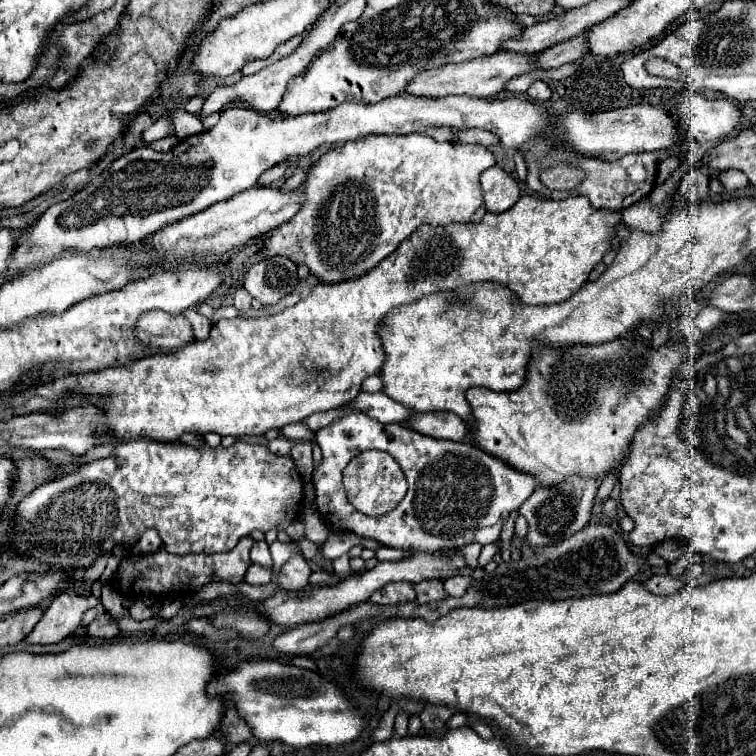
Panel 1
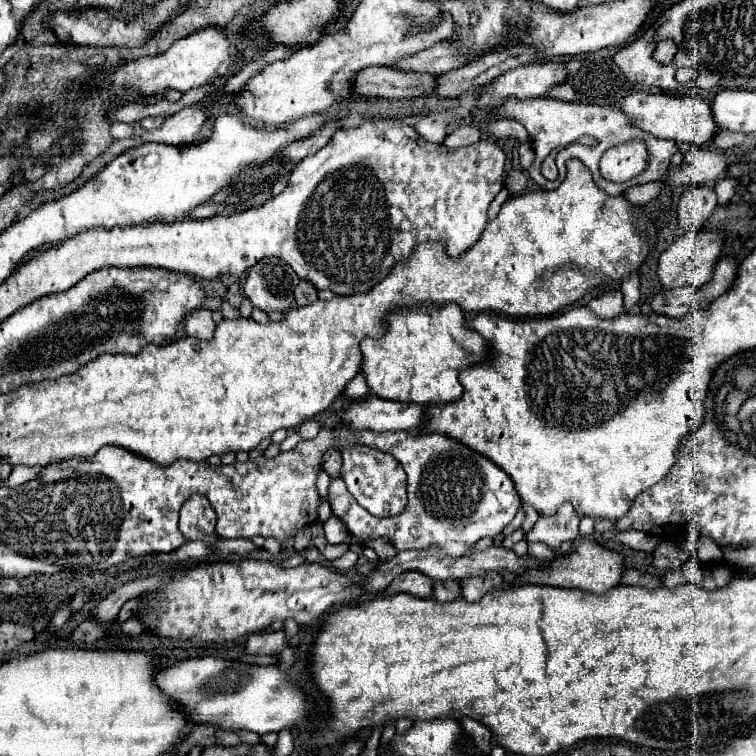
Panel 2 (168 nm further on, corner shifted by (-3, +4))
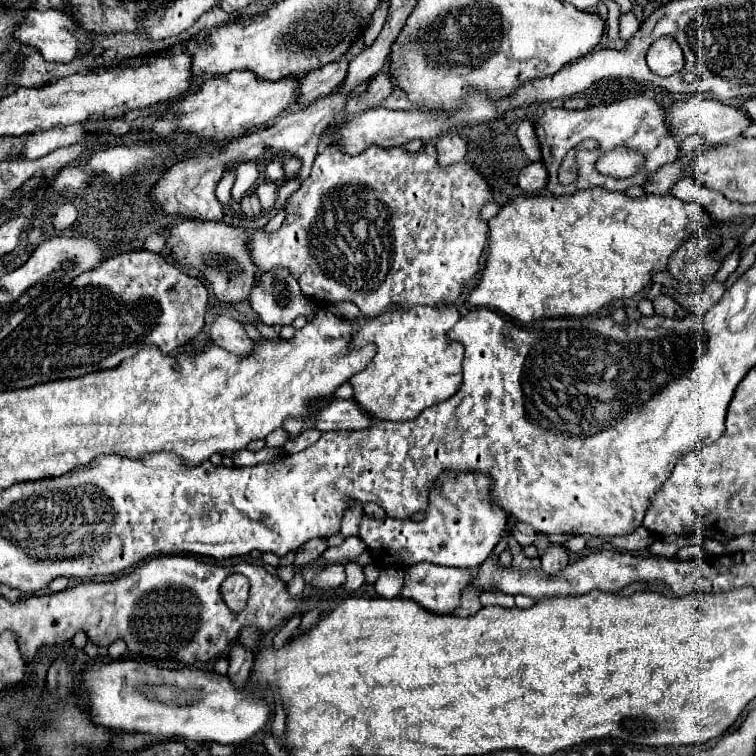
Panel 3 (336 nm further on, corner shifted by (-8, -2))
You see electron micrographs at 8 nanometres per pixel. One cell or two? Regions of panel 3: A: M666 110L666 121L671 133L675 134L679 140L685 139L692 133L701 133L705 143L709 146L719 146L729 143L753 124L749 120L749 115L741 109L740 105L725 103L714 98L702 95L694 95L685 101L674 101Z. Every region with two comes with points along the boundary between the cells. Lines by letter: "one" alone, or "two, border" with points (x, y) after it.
A: one

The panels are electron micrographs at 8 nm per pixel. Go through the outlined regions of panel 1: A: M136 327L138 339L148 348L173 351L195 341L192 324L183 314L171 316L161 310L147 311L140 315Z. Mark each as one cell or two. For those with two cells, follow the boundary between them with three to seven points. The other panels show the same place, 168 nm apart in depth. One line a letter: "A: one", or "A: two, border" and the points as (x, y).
A: one

